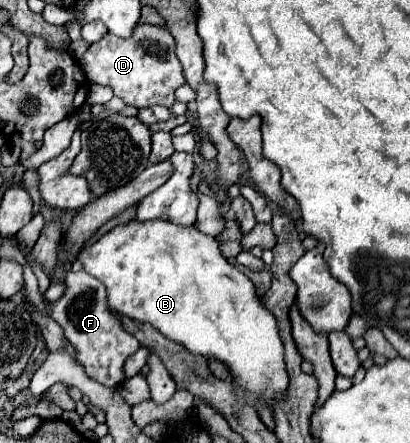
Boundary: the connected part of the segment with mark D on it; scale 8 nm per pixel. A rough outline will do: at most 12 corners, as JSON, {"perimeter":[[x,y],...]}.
{"perimeter":[[105,33],[79,65],[127,105],[171,107],[185,83],[175,39]]}

